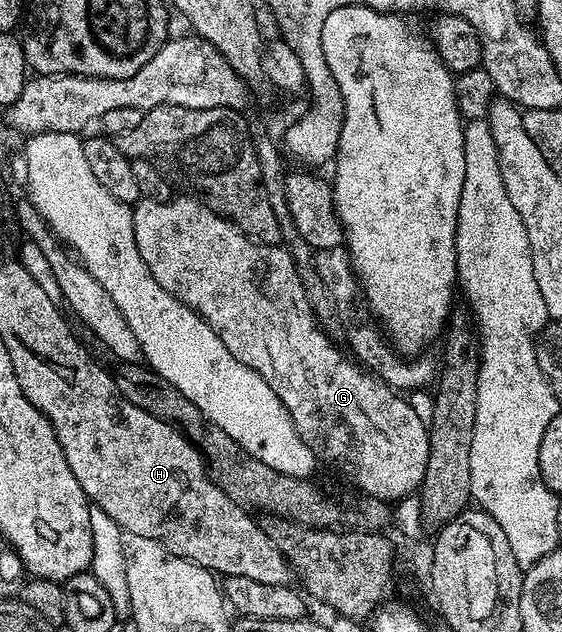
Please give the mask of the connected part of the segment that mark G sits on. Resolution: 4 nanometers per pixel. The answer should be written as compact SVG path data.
M171 196L167 202L140 197L139 201L134 203L133 232L137 240L137 252L141 252L141 260L145 260L149 272L153 272L153 280L157 280L157 284L161 284L161 288L165 288L165 292L169 292L174 298L184 302L190 310L195 310L200 314L209 324L209 328L213 328L213 332L217 332L217 336L229 348L229 352L233 352L233 356L237 356L237 360L248 365L249 368L255 369L268 382L270 388L280 397L281 402L288 409L297 436L315 453L316 459L322 465L324 462L325 465L332 466L337 473L344 474L353 485L360 486L368 494L366 496L368 499L378 500L384 504L406 499L411 496L407 494L413 493L414 490L416 493L422 487L425 468L429 464L428 423L423 422L421 416L417 416L417 412L413 412L410 401L402 393L392 390L382 378L368 372L354 357L348 356L346 353L343 355L335 347L334 340L326 334L328 331L315 317L314 310L306 298L301 276L298 275L289 252L282 245L264 246L262 242L256 242L254 238L248 238L234 222L221 217L206 202L195 196L187 197L191 198Z

